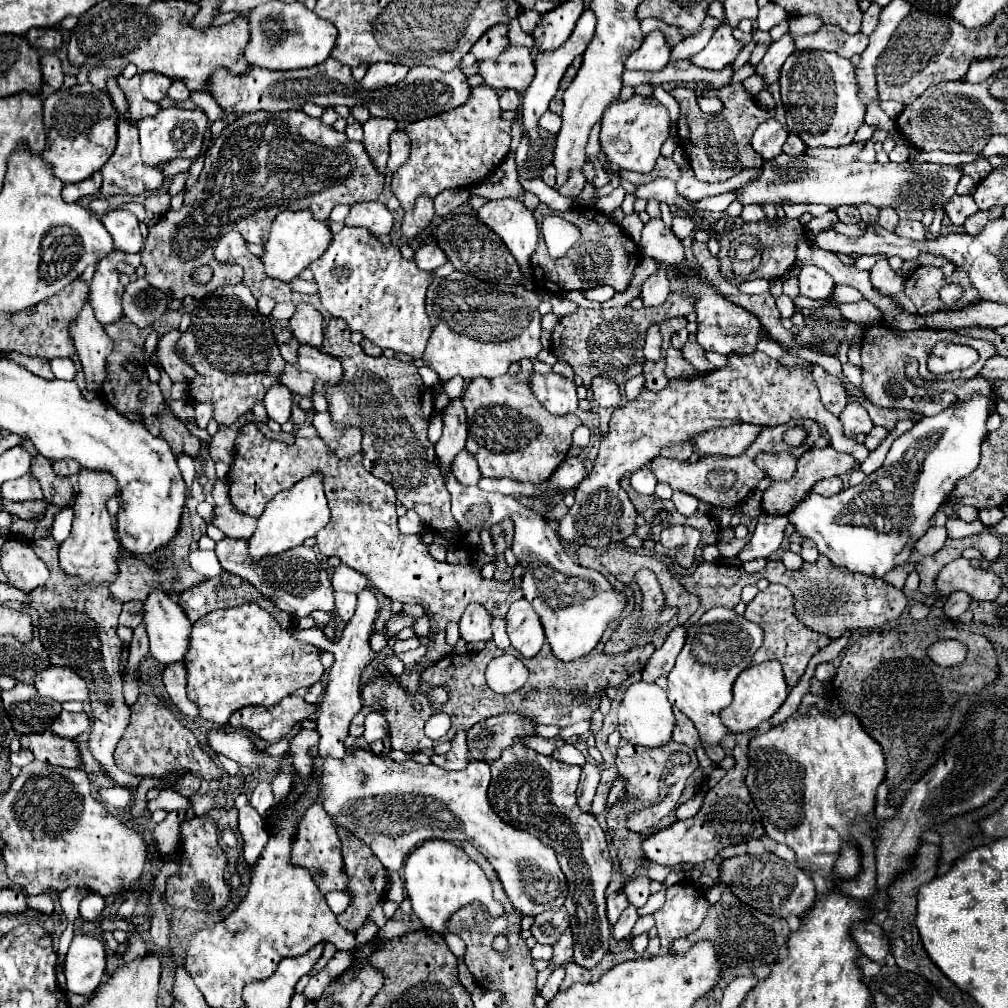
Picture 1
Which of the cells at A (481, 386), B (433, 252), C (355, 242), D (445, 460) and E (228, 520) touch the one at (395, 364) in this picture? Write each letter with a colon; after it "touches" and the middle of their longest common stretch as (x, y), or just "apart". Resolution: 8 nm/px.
A: apart
B: apart
C: touches (344, 321)
D: touches (437, 463)
E: apart

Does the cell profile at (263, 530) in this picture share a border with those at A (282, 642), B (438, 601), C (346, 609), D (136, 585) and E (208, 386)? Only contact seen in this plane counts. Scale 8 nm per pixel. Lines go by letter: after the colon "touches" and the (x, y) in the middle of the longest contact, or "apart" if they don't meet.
A: apart
B: touches (294, 484)
C: apart
D: apart
E: apart

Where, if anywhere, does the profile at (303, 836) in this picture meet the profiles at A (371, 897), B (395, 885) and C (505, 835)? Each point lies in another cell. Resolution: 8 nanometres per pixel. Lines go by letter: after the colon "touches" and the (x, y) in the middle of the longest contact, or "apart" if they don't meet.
A: touches (341, 858)
B: apart
C: touches (327, 812)

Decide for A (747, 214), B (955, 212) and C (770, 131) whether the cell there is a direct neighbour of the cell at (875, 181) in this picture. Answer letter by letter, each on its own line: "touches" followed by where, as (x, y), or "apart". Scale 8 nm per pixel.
A: touches (753, 204)
B: touches (949, 199)
C: touches (774, 158)

